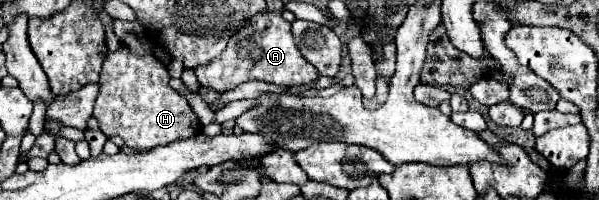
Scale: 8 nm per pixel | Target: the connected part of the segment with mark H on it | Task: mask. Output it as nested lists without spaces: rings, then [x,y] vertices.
[[[129,48],[109,52],[103,62],[99,84],[101,90],[95,100],[93,116],[99,120],[101,132],[107,138],[121,136],[129,148],[143,152],[181,138],[187,140],[199,132],[197,116],[193,130],[193,110],[189,102],[169,86],[169,72],[165,64],[155,60],[151,54],[135,56]]]

